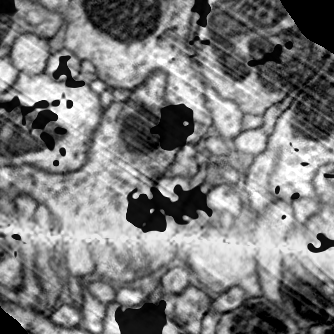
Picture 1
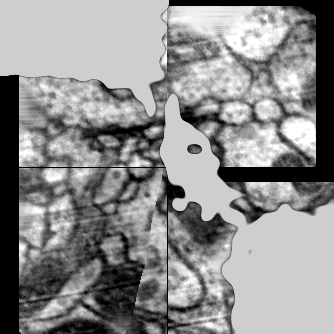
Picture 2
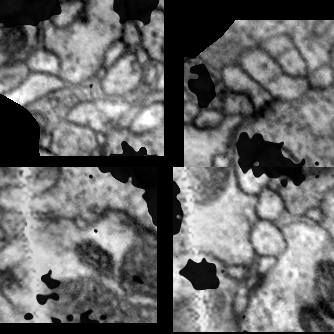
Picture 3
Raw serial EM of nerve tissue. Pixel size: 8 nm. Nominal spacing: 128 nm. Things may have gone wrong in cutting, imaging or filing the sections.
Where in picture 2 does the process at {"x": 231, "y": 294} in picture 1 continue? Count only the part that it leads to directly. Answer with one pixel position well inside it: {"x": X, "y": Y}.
{"x": 112, "y": 248}

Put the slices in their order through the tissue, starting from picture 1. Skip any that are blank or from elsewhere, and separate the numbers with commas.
1, 3, 2

